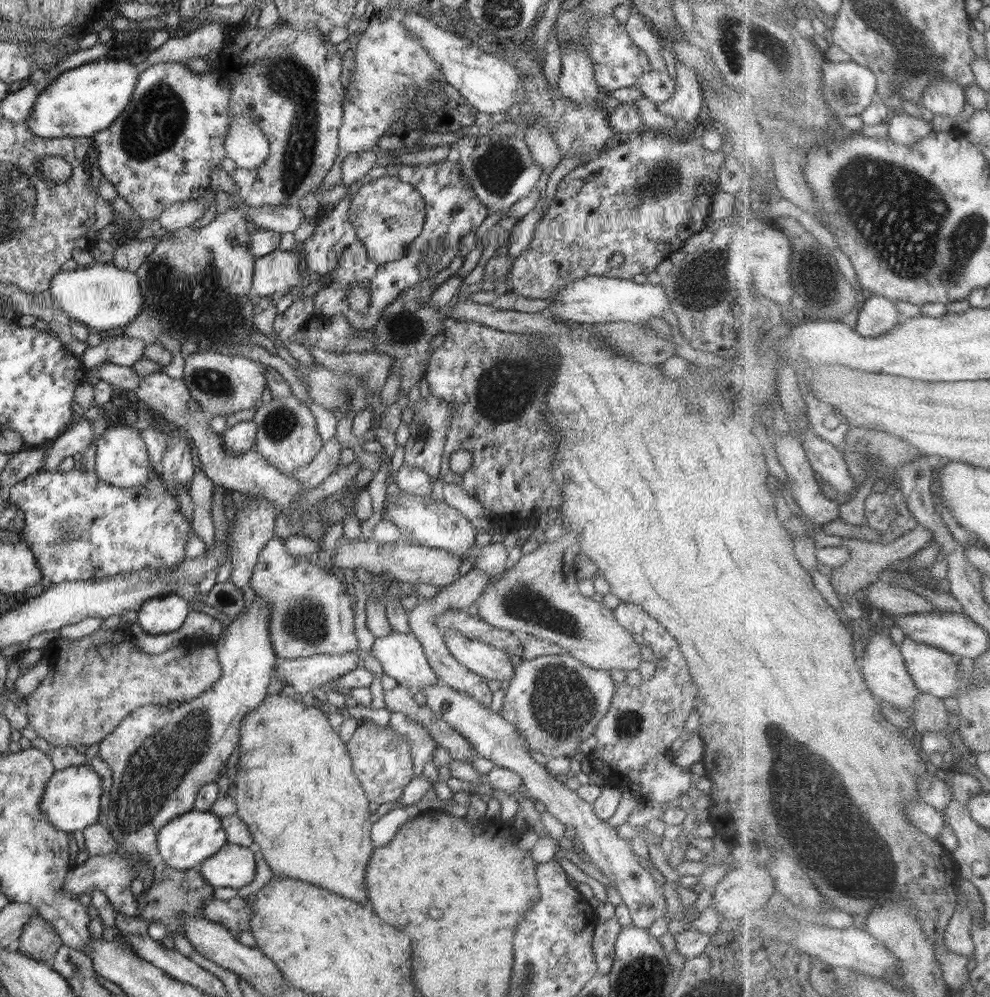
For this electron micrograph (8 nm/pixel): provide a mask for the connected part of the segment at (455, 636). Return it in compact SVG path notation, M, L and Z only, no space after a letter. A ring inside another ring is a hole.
M456 631L442 633L450 654L472 672L488 680L501 682L513 677L514 666L502 649L478 639L471 639Z

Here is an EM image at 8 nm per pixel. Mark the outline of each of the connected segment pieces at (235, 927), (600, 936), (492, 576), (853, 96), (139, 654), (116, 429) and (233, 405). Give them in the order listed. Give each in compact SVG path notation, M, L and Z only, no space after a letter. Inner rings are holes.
M215 897L203 902L203 916L206 920L217 922L233 934L237 931L250 930L253 908L245 898L234 897L230 900Z
M616 917L604 922L597 921L591 942L595 961L600 973L608 975L611 971L615 957L615 942L621 934L623 926L618 923Z
M500 543L485 546L474 545L466 554L466 560L472 560L473 566L489 576L489 582L497 582L508 569L508 551Z
M827 60L823 64L823 80L829 105L842 119L860 116L879 95L877 73L854 60Z
M118 628L103 629L93 632L90 636L78 640L68 640L59 636L54 648L58 655L50 663L50 672L38 688L29 694L22 708L31 727L38 737L46 740L54 747L76 747L84 745L90 747L100 744L103 739L113 732L122 720L138 708L149 705L163 705L167 707L173 702L186 703L198 698L208 690L220 677L221 666L217 650L214 646L200 646L200 648L187 648L178 645L162 654L150 656L142 652L133 641L126 641L124 630ZM64 660L74 666L64 668Z
M130 425L111 426L94 442L94 445L96 447L94 471L102 482L116 488L134 488L145 486L149 482L151 465L141 430Z
M198 351L184 358L184 373L182 382L186 384L192 398L197 400L203 408L210 410L214 416L228 416L230 412L248 410L258 406L262 392L266 390L266 371L264 366L256 360L249 360L242 355L226 355L208 351Z

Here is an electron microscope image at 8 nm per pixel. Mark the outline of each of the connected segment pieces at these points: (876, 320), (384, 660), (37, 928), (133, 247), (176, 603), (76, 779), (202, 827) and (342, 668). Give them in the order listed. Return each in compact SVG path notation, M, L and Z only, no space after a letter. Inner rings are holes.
M873 294L859 314L858 332L862 336L882 336L906 321L902 310L886 296Z
M392 629L389 635L375 637L370 653L381 662L384 673L395 678L399 688L403 690L410 688L415 693L416 690L420 690L426 685L433 685L439 682L435 672L430 668L421 642L413 633L402 633Z
M34 915L23 926L17 950L30 958L50 963L60 947L64 946L53 924L40 915Z
M138 237L118 246L114 252L113 264L128 272L136 273L148 256L154 251L158 238L150 237L140 240Z
M178 595L147 599L137 610L136 622L150 634L168 634L178 630L191 611L191 604Z
M89 765L56 770L42 793L39 807L50 821L51 826L62 832L83 831L94 824L100 816L100 796L102 779Z
M192 809L190 812L174 817L159 830L156 838L158 859L176 870L197 869L227 844L226 838L221 817L216 816L212 811Z
M358 652L346 654L314 654L304 658L281 659L275 666L275 676L280 684L292 686L299 697L322 687L332 678L348 674L358 667L364 655Z

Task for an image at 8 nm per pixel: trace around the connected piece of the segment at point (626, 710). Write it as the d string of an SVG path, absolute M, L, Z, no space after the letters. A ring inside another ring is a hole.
M620 603L613 609L614 618L621 624L638 644L650 646L654 652L656 671L648 681L643 681L638 687L630 687L627 683L618 685L612 703L606 716L598 722L594 736L598 744L587 759L593 771L598 772L605 780L605 784L620 790L630 789L632 785L640 787L641 801L670 804L676 798L688 794L691 785L691 772L680 769L672 759L671 745L685 730L685 723L691 710L697 708L699 688L691 675L690 665L679 647L678 641L643 608Z

